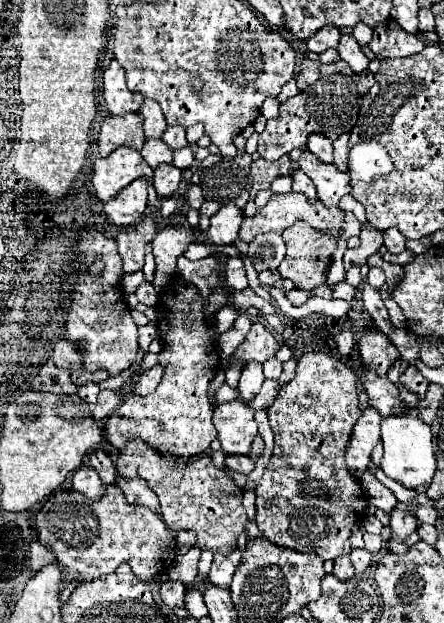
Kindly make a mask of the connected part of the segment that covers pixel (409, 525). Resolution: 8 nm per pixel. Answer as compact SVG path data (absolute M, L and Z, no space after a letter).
M397 503L391 511L391 529L393 529L393 541L405 541L415 529L417 529L417 517L411 505Z

